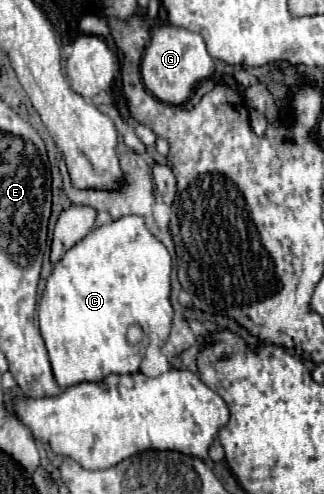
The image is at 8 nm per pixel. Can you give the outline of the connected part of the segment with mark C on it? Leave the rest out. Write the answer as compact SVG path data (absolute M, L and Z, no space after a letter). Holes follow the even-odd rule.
M136 214L112 220L110 224L92 230L84 240L72 246L62 256L62 260L54 264L38 306L40 332L48 348L56 382L62 388L68 388L80 382L100 382L102 376L108 374L136 372L140 368L144 348L152 334L162 344L170 334L170 324L174 316L174 308L170 302L170 274L172 258L166 246L146 228L144 218ZM132 324L138 324L144 330L144 340L138 344L130 344L126 338L126 330Z

